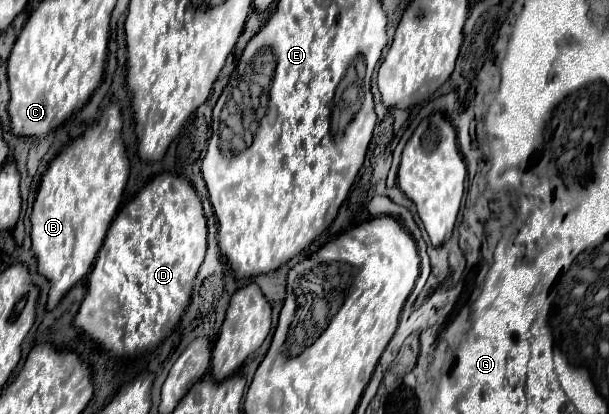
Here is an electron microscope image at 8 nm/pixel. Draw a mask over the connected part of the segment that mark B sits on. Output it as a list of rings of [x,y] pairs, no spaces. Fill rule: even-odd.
[[[109,105],[99,121],[85,131],[83,137],[75,139],[67,145],[49,165],[41,179],[41,187],[31,213],[31,239],[33,239],[33,255],[37,259],[37,271],[49,281],[49,299],[47,311],[55,309],[63,295],[79,283],[93,267],[93,261],[103,245],[105,233],[119,210],[123,197],[123,189],[129,177],[129,163],[125,155],[125,145],[121,141],[121,111],[117,105]]]

